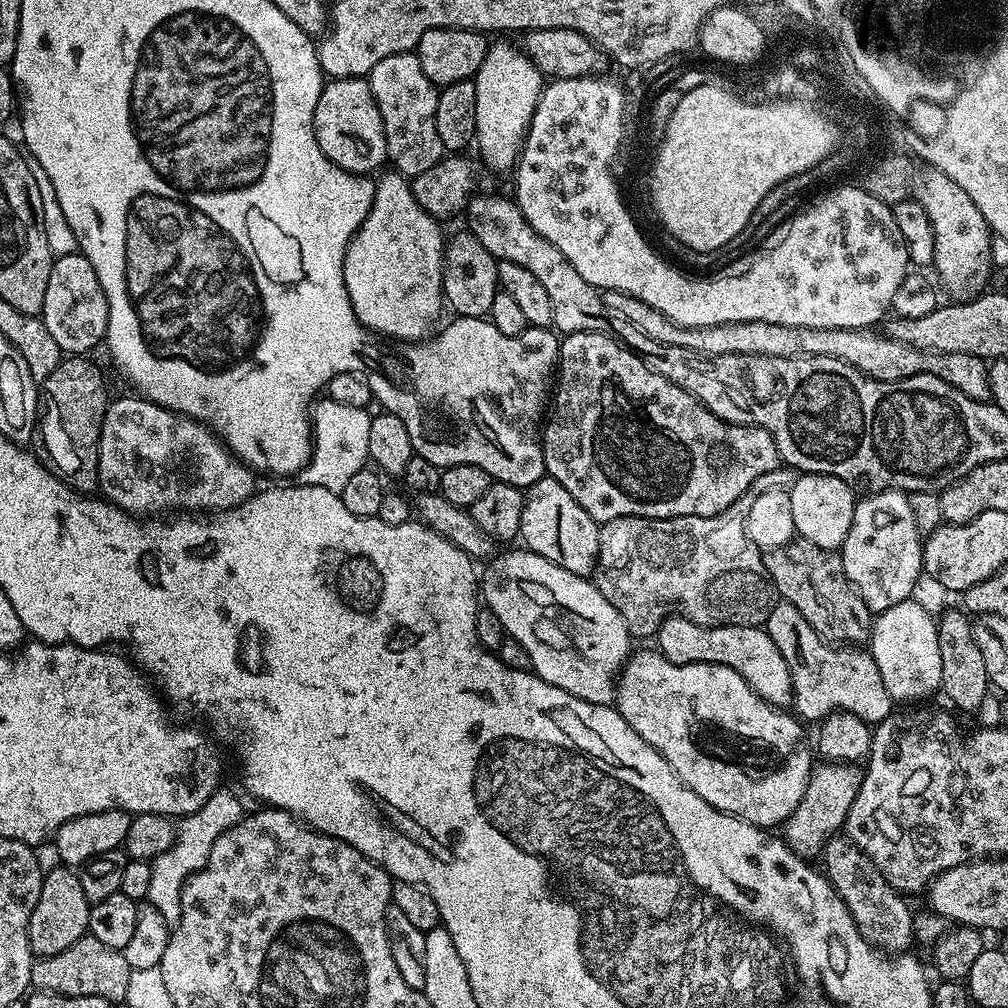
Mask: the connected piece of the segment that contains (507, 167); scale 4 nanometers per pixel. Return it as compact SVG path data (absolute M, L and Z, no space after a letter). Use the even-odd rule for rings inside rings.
M500 38L489 43L488 53L482 66L475 74L476 101L478 118L476 119L475 147L480 147L480 156L492 172L511 173L524 148L524 139L534 110L546 87L546 77L536 68L523 47L507 44Z

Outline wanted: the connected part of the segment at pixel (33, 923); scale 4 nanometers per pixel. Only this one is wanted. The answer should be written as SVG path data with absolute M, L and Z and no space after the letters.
M55 866L48 868L42 882L42 894L38 894L38 906L30 914L28 937L33 953L37 957L62 954L66 946L74 946L88 930L88 909L90 907L86 893L82 891L79 875L71 867Z

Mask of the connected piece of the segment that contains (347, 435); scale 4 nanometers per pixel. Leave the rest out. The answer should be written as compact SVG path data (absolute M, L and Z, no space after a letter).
M327 398L315 401L311 409L312 417L312 456L308 465L298 474L301 484L322 486L326 490L339 493L350 482L350 477L358 474L369 463L370 422L372 416L366 408L345 406Z

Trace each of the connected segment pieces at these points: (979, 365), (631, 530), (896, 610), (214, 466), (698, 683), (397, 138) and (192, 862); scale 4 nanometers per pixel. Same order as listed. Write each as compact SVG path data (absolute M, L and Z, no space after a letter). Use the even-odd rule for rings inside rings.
M616 290L603 293L604 305L606 310L614 310L618 318L626 318L634 330L639 330L641 334L646 334L650 342L658 342L662 346L678 346L691 352L699 352L705 358L714 356L725 356L726 354L744 354L746 356L769 356L770 358L798 358L799 356L825 356L826 358L838 358L850 366L854 366L863 376L870 377L871 380L901 380L917 376L923 372L934 374L942 378L950 386L962 390L975 400L985 402L991 401L990 382L988 381L988 364L978 356L970 354L948 354L946 352L927 352L918 350L914 346L908 346L906 342L891 340L887 334L875 336L872 330L853 330L851 328L819 328L818 326L778 326L774 322L734 322L733 324L719 324L718 326L702 326L701 328L683 328L670 318L666 318L654 306L646 306L638 298L630 294L622 294Z
M784 466L777 468L775 472L770 474L762 474L762 478L758 478L753 482L729 508L713 516L675 516L665 520L655 520L645 516L623 516L601 524L600 549L598 550L594 573L596 589L606 598L606 602L610 602L610 606L614 606L614 610L618 610L618 614L622 614L628 631L636 638L640 638L640 636L655 637L656 632L660 629L660 623L668 616L685 616L707 628L713 628L714 626L750 626L751 628L759 628L767 625L770 610L774 610L774 606L778 602L778 593L770 574L766 570L764 557L760 549L754 546L754 542L750 542L750 538L746 534L746 514L750 514L750 506L753 505L754 498L758 498L758 494L766 494L766 490L784 488L791 485L793 479L793 473Z
M914 599L898 602L873 619L868 651L878 666L886 692L894 702L918 700L941 689L942 656L938 654L937 630L933 613Z
M131 395L124 396L121 400L113 399L108 405L106 418L102 422L102 434L100 435L100 482L98 488L102 493L103 499L115 504L117 508L127 512L130 516L156 518L161 515L159 512L172 512L168 514L215 514L227 512L229 508L236 508L240 504L245 504L250 497L256 495L258 491L258 485L256 485L257 473L249 468L247 464L243 464L208 425L200 423L199 420L193 420L190 416L171 412L168 408L158 406L154 402L141 398L139 395Z
M658 650L651 651L633 651L632 655L628 657L627 664L624 665L623 672L620 673L616 685L614 707L620 711L622 718L626 718L629 726L646 742L650 742L650 746L654 746L654 750L658 750L658 754L662 754L662 758L666 758L666 762L670 762L670 766L676 771L678 778L682 778L686 787L694 790L694 794L698 794L698 798L706 798L706 802L710 802L710 806L714 806L719 812L729 812L739 820L756 824L765 830L772 830L775 824L783 825L790 818L790 814L794 814L798 802L802 802L802 794L806 794L808 779L814 767L814 759L812 760L814 748L813 745L812 748L808 745L808 736L804 733L805 725L791 711L776 708L773 704L767 704L766 701L760 699L760 695L747 684L742 678L742 674L730 670L725 664L711 662L675 664L667 660Z
M415 51L382 58L382 62L374 66L366 79L372 88L374 102L382 114L391 167L405 178L418 176L433 168L445 155L442 142L438 142L438 130L434 130L438 88L430 82L430 78L426 78L422 62L416 57Z
M221 786L216 789L210 798L198 811L189 816L183 817L179 821L176 829L176 840L159 858L151 861L152 873L150 874L150 894L147 903L151 904L154 900L176 900L176 896L182 898L182 886L210 858L210 850L214 850L214 842L226 830L230 830L246 815L246 807L232 792L227 792L227 787Z

